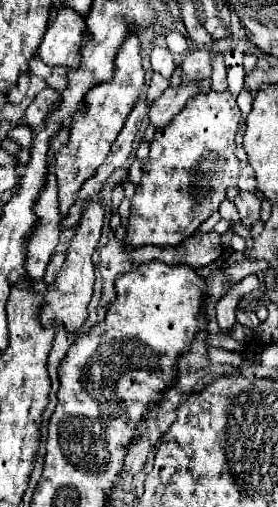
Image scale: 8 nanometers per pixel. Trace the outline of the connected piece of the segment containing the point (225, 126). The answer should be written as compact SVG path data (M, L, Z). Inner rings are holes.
M210 91L200 93L192 97L184 111L170 121L170 125L156 131L152 143L150 143L150 159L142 165L142 179L136 185L136 193L132 197L130 217L126 225L126 247L144 247L144 245L156 245L156 247L176 247L186 237L194 235L214 211L218 211L218 205L226 199L226 189L236 185L238 173L240 173L240 161L234 155L234 133L238 129L240 121L240 109L236 105L236 97L230 95L230 91Z

